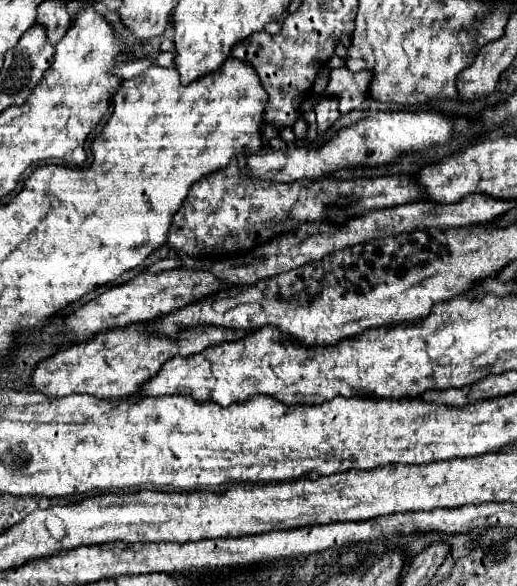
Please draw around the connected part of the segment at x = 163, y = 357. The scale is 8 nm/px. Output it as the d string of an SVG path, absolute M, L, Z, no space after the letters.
M138 324L122 330L106 330L106 334L98 334L90 342L74 344L66 350L56 352L54 356L42 360L32 372L32 388L46 398L60 398L68 394L90 394L94 398L104 400L120 400L136 394L140 384L152 378L160 366L174 356L192 356L208 346L238 340L246 334L230 334L230 330L194 330L194 334L186 334L186 338L178 338L178 342L162 342L162 338L142 338L138 334Z

